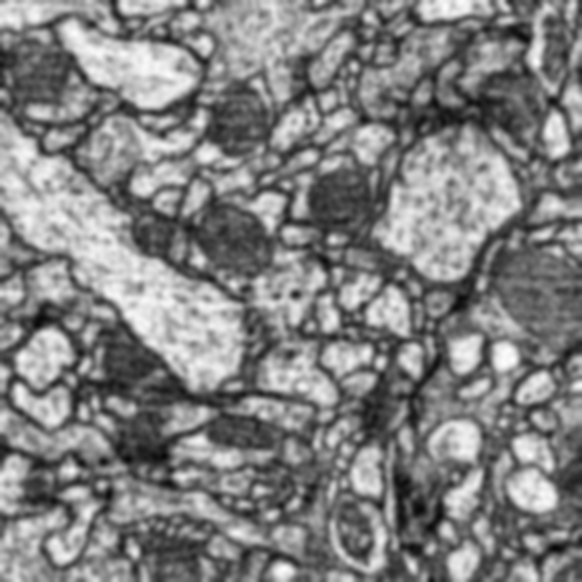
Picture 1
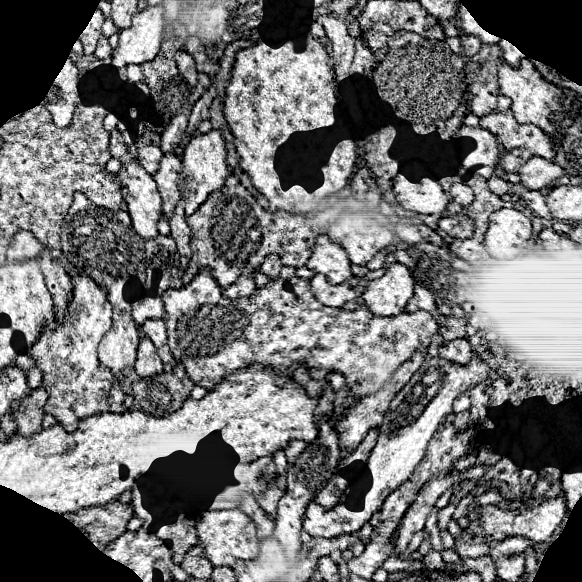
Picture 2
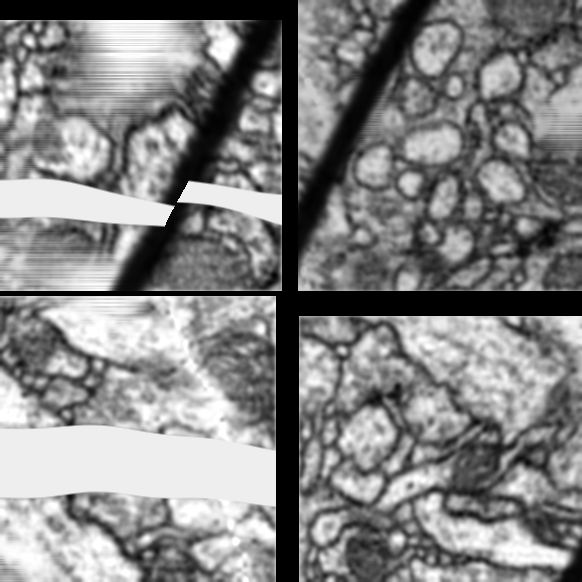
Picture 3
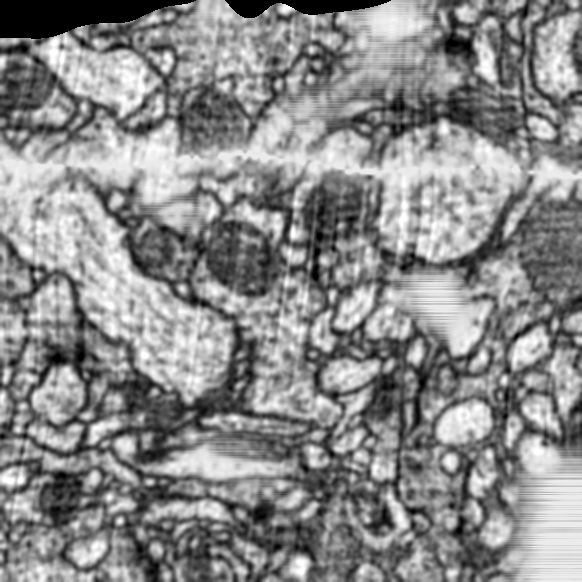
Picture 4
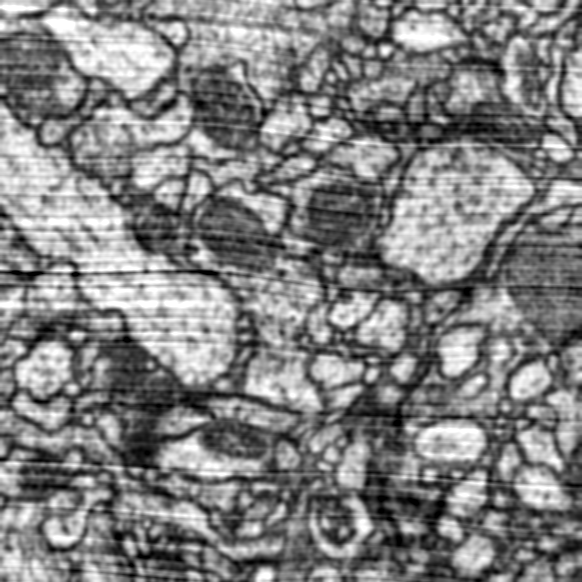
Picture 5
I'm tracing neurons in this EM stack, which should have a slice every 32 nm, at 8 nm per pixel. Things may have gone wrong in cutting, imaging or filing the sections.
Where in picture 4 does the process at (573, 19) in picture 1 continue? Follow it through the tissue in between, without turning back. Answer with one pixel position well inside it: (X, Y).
(514, 25)

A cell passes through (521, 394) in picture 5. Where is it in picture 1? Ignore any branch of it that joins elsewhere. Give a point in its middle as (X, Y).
(539, 388)

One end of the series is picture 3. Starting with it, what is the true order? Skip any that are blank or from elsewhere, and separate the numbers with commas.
3, 2, 4, 5, 1

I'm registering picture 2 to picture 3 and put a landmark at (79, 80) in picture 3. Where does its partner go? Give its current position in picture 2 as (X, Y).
(176, 120)

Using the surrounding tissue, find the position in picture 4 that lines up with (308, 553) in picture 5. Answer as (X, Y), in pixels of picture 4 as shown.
(348, 549)

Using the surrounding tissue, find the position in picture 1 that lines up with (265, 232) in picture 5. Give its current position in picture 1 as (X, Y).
(262, 231)

